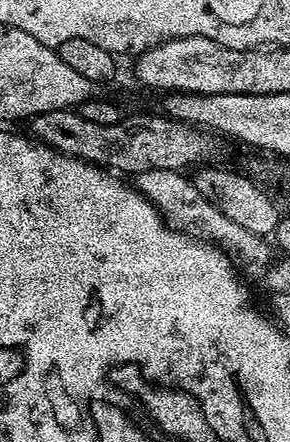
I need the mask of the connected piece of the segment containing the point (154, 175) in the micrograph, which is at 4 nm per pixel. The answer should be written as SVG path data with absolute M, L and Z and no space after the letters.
M151 169L145 173L135 174L134 184L151 205L164 216L165 222L181 233L190 237L201 238L211 244L219 245L229 258L241 261L244 265L267 266L273 260L272 249L265 238L254 235L254 231L246 231L246 227L238 227L231 219L226 219L218 207L214 207L198 191L195 180L184 178L183 172L174 169Z

